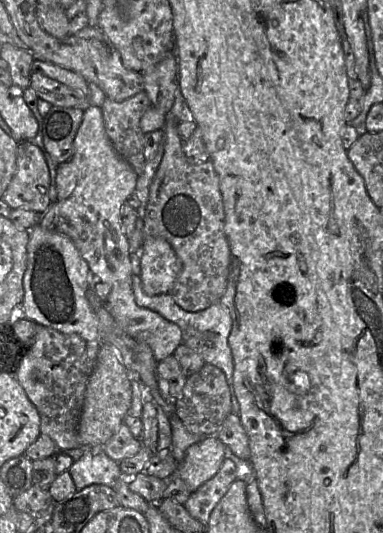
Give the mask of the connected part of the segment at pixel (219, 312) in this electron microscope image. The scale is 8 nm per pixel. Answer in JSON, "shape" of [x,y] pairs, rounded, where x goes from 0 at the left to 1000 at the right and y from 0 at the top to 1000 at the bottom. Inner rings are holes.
{"shape":[[[428,248],[426,263],[420,265],[413,276],[405,295],[381,304],[371,326],[366,326],[358,332],[358,345],[352,351],[352,360],[366,377],[366,386],[355,392],[358,411],[352,417],[352,430],[347,433],[347,439],[339,445],[332,445],[339,473],[337,482],[347,512],[345,542],[350,550],[352,568],[363,576],[376,576],[389,582],[410,585],[433,600],[454,604],[460,610],[465,610],[475,627],[475,644],[491,649],[493,653],[509,657],[530,672],[538,683],[559,685],[585,698],[603,739],[606,773],[624,780],[627,764],[608,728],[608,674],[601,651],[595,647],[595,630],[606,615],[606,597],[601,593],[595,580],[574,567],[567,567],[533,582],[514,585],[493,585],[483,583],[462,568],[457,568],[454,561],[449,559],[449,553],[441,550],[392,555],[384,553],[371,542],[368,523],[363,518],[368,508],[363,473],[368,471],[373,456],[371,433],[376,422],[373,413],[379,407],[379,394],[389,370],[389,351],[410,321],[410,315],[420,304],[426,287],[428,287]]]}

